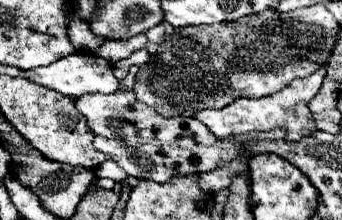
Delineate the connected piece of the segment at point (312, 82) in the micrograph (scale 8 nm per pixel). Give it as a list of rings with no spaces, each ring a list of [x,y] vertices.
[[[323,66],[309,77],[293,81],[289,87],[281,89],[275,95],[267,95],[267,97],[259,97],[259,99],[241,97],[241,99],[233,101],[231,105],[227,105],[223,109],[197,111],[195,117],[201,123],[205,123],[215,135],[247,135],[251,131],[271,131],[271,129],[277,129],[277,127],[285,127],[287,129],[285,139],[289,139],[289,141],[301,139],[301,137],[309,135],[311,131],[315,131],[315,125],[313,125],[313,119],[309,117],[307,105],[317,95],[326,73],[326,67]]]

